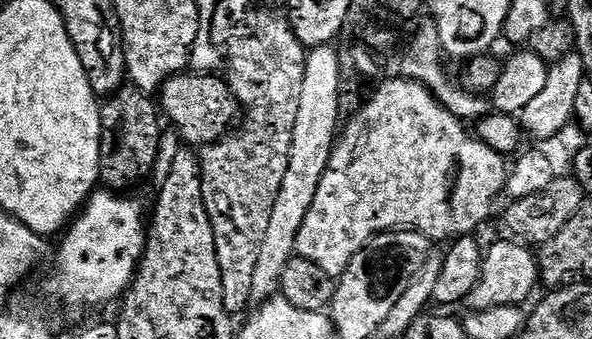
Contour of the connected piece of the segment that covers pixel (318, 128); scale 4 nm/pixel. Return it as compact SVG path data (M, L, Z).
M333 45L319 46L311 49L306 56L304 88L300 88L300 112L296 112L288 172L284 172L284 184L280 184L280 196L276 196L272 220L268 220L268 232L265 233L260 260L253 273L253 301L258 304L279 293L284 268L296 254L300 224L304 224L304 216L308 216L308 208L312 208L312 200L320 188L320 180L328 168L330 154L336 145L336 135L340 130L338 93L342 91L344 75L334 49Z

